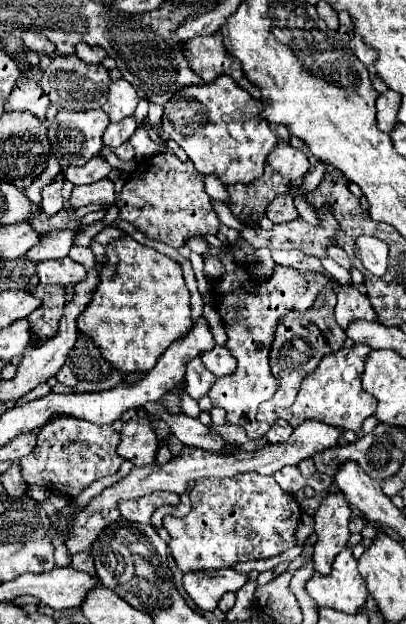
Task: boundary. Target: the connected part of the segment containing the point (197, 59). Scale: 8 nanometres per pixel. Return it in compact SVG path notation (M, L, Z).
M220 34L198 36L194 40L184 42L184 48L186 60L190 60L190 68L194 68L194 72L198 72L198 76L204 82L216 80L220 74L228 74L254 98L260 98L260 90L250 80L244 78L240 62L226 52Z

